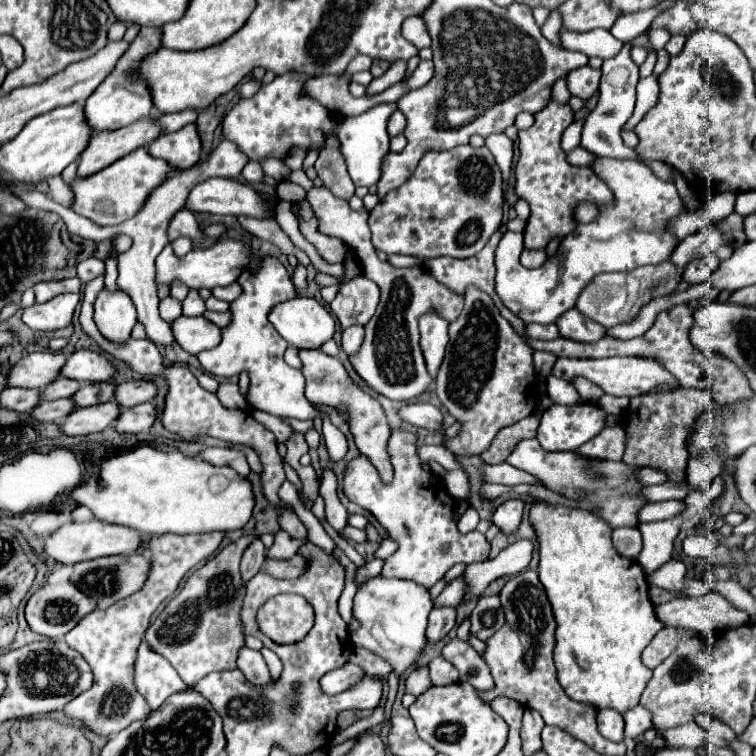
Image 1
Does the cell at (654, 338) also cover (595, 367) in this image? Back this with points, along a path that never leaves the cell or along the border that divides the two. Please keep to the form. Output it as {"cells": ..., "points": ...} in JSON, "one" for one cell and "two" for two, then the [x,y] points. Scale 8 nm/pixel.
{"cells":"two","points":[[557,357],[607,358],[612,356],[635,356],[651,358],[660,362],[670,374],[674,375],[674,378],[679,382],[679,387]]}

